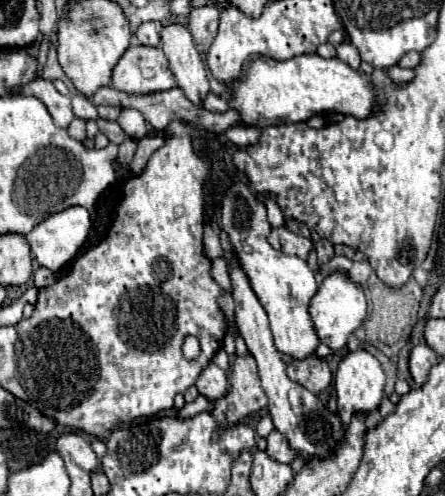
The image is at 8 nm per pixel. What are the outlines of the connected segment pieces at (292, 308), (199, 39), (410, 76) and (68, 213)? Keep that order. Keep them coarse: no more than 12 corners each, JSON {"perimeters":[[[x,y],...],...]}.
{"perimeters":[[[229,187],[223,229],[269,317],[275,347],[299,361],[319,337],[307,261],[267,243],[265,205]],[[211,5],[191,11],[193,41],[209,47],[217,37],[219,11]],[[395,65],[389,77],[407,83],[415,79],[415,71]],[[87,209],[47,217],[25,239],[41,267],[59,271],[85,243]]]}

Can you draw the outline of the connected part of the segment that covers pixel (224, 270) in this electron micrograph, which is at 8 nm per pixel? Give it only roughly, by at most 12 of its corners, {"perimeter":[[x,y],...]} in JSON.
{"perimeter":[[215,259],[211,277],[225,291],[231,291],[227,261]]}

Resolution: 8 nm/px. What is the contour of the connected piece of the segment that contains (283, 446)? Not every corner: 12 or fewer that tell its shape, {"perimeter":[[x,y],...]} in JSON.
{"perimeter":[[279,431],[267,437],[267,455],[277,463],[291,463],[293,451]]}

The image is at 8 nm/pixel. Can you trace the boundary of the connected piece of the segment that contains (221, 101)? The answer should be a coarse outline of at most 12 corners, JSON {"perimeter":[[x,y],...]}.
{"perimeter":[[209,93],[205,109],[211,113],[225,113],[229,101],[225,97]]}

